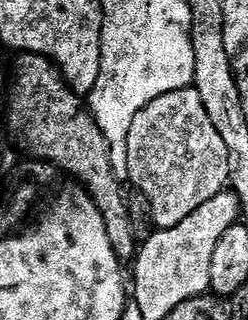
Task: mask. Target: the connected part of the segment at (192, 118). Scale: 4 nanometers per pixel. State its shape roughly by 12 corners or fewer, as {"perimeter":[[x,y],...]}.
{"perimeter":[[194,86],[139,109],[127,176],[152,226],[226,190],[227,147]]}

